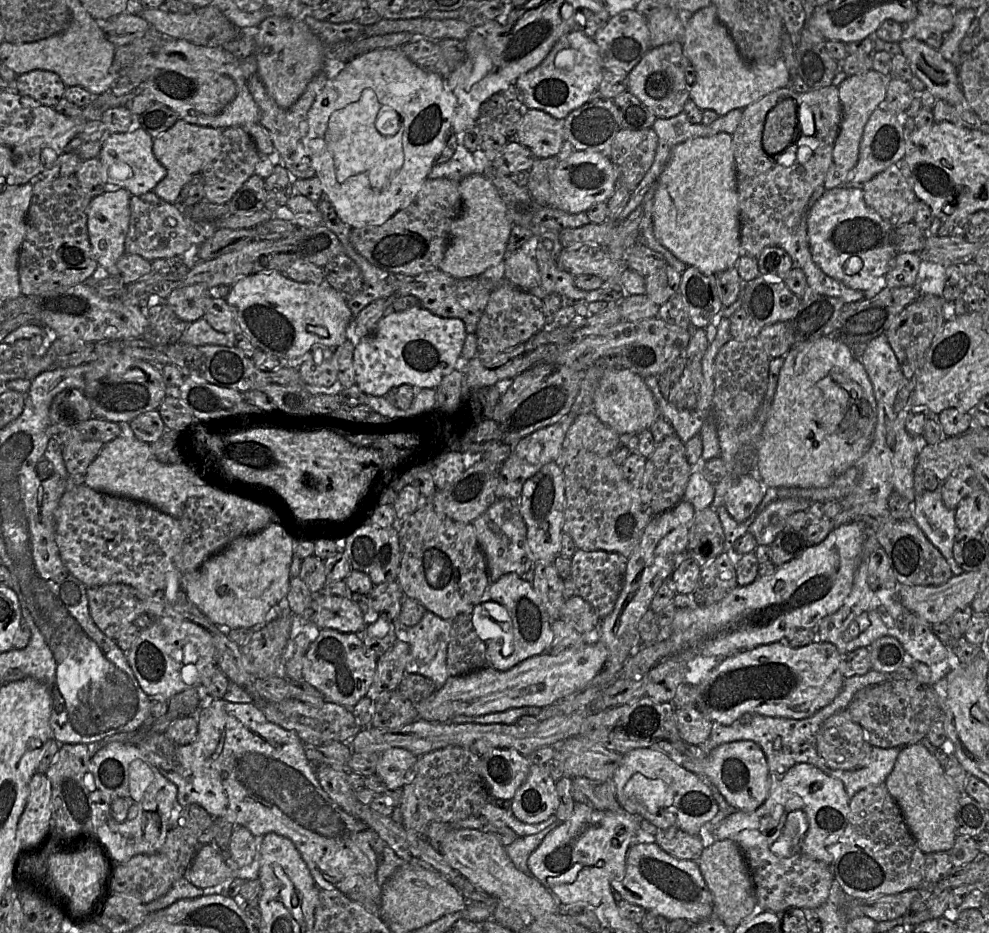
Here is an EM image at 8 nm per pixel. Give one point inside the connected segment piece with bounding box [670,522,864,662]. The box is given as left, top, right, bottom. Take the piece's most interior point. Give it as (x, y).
(800, 593)

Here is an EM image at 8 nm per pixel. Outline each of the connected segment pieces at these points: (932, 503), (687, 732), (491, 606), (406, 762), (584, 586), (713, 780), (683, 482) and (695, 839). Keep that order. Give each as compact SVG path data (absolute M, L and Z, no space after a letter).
M942 482L937 489L925 490L916 495L912 503L912 518L927 539L943 555L953 575L957 576L964 571L953 557L953 544L957 532L955 509L944 505L941 489Z
M697 707L675 708L677 728L682 740L689 745L705 745L713 722Z
M494 601L479 603L472 614L474 628L485 643L493 638L505 638L505 633L511 632L511 619L506 609Z
M390 748L379 754L376 775L384 782L386 789L403 788L404 778L418 761L418 757L403 748Z
M577 549L571 562L571 579L576 586L577 596L587 601L593 607L597 615L603 619L612 612L620 594L627 559L617 553Z
M749 740L724 743L708 751L702 764L702 777L725 798L736 811L753 812L767 799L770 772L761 747Z
M676 434L656 444L654 452L646 460L643 481L639 488L641 499L653 516L672 509L683 499L691 474L692 466L686 458L685 443Z
M658 829L655 843L667 854L680 860L697 861L704 849L698 835L674 829Z

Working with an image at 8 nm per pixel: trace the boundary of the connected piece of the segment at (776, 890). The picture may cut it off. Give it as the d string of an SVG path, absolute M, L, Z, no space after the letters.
M803 810L785 813L780 835L769 838L757 830L744 830L734 842L742 850L755 887L757 906L765 911L782 913L791 908L815 909L828 899L834 881L831 866L802 852L808 831L808 818Z

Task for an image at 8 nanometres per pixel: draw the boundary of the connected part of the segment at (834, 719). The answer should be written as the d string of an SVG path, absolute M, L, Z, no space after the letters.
M841 710L821 725L816 747L827 767L849 771L867 764L873 746L863 728Z

